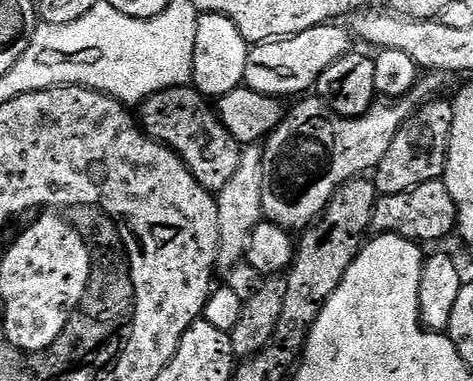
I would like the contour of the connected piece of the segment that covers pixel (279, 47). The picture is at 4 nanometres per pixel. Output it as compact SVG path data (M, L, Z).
M332 22L313 26L313 30L305 30L296 36L285 36L277 40L269 40L266 44L254 45L246 53L243 61L245 74L243 84L266 96L288 98L302 97L315 87L317 78L337 62L337 58L347 55L353 48L353 37L342 23Z

